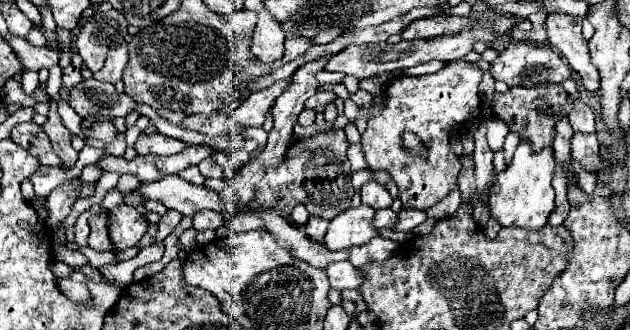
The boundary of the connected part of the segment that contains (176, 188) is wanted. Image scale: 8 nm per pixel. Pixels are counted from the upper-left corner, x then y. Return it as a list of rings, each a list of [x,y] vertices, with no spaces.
[[[165,176],[151,184],[139,184],[139,194],[145,200],[157,200],[165,204],[169,210],[177,210],[183,216],[193,216],[199,210],[217,210],[221,212],[223,206],[219,204],[219,194],[207,190],[203,186],[187,184],[181,176]]]

